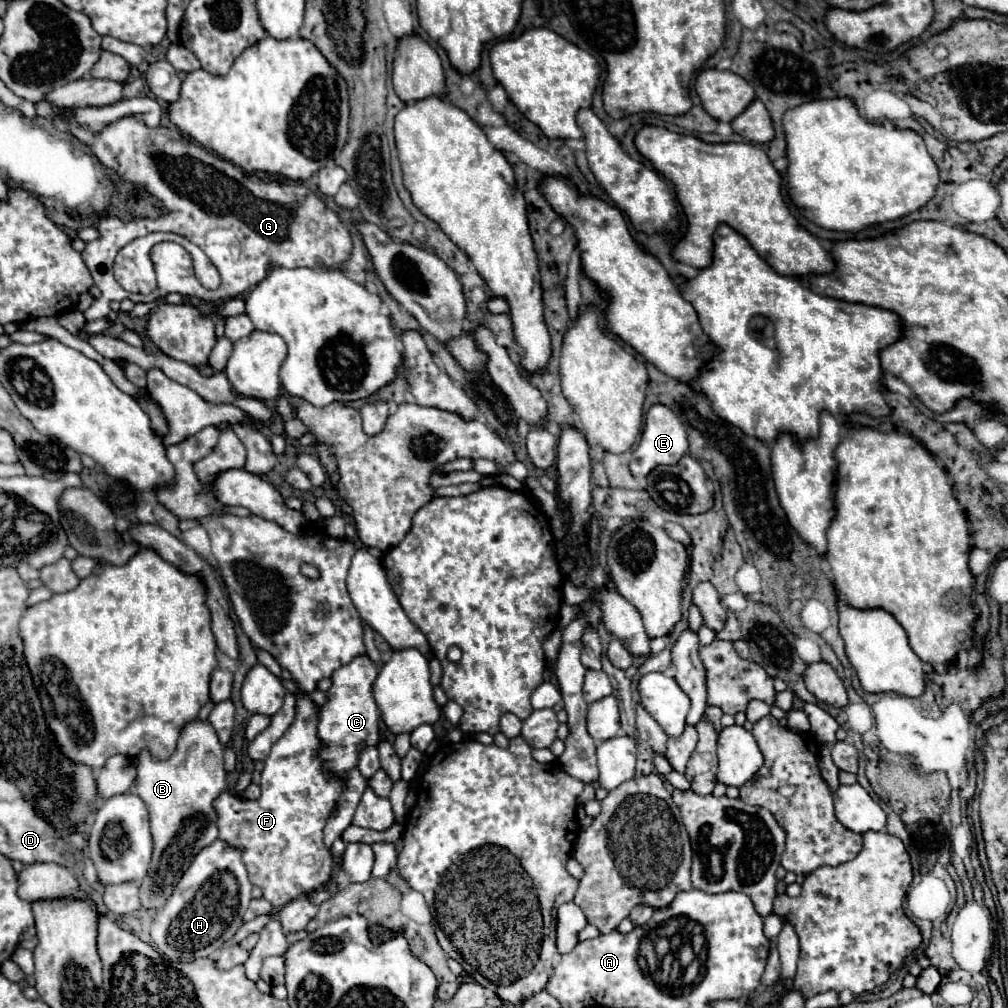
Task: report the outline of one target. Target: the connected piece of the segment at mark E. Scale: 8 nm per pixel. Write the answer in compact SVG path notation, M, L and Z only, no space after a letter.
M653 404L647 410L645 428L643 428L641 440L633 452L629 470L633 476L647 476L653 468L657 468L661 464L677 464L685 452L687 452L687 432L685 432L681 420L667 406Z

